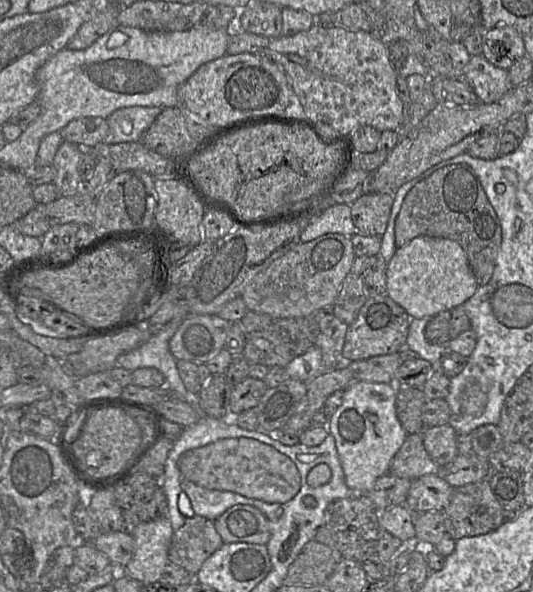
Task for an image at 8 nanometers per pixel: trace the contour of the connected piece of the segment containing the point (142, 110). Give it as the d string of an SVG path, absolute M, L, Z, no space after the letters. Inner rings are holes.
M133 106L118 109L106 120L109 133L105 142L110 144L140 142L144 132L161 113L160 107Z

